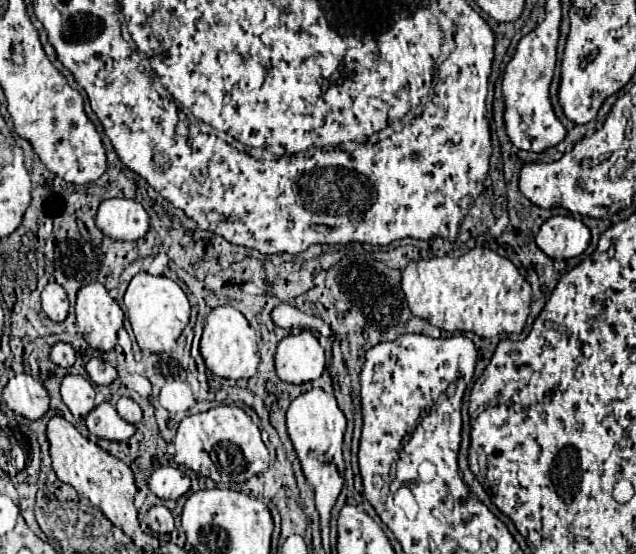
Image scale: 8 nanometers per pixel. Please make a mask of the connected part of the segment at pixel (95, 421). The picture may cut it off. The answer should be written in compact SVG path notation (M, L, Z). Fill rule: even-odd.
M100 403L98 407L94 407L94 411L90 411L90 415L86 415L86 427L92 435L102 437L102 439L110 439L110 441L128 441L136 427L128 421L124 421L114 405L110 403Z

